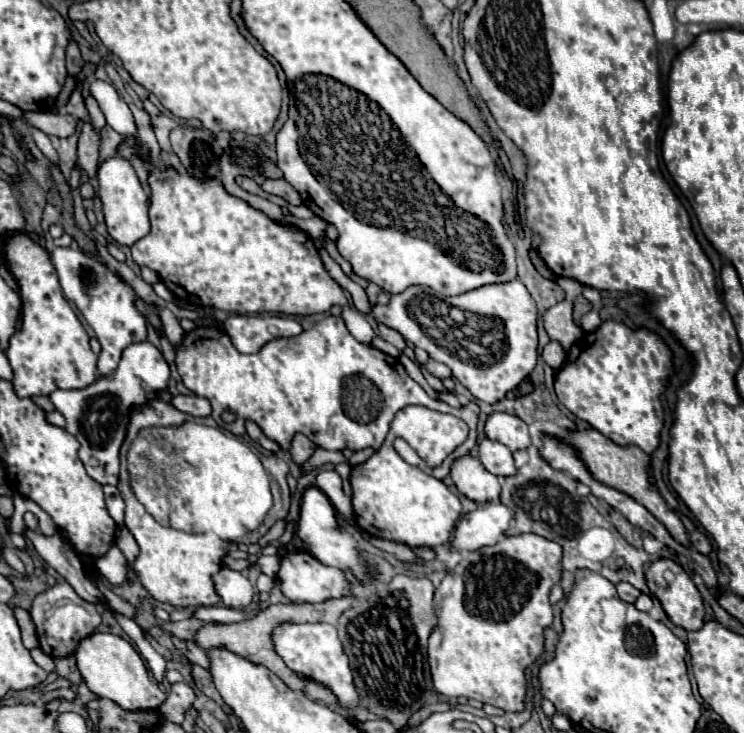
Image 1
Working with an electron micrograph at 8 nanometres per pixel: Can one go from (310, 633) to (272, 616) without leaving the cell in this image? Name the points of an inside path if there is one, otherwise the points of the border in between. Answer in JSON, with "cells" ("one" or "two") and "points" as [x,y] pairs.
{"cells":"two","points":[[309,679],[286,666],[282,657],[276,652],[273,633],[276,628],[287,623],[326,623],[335,625]]}

